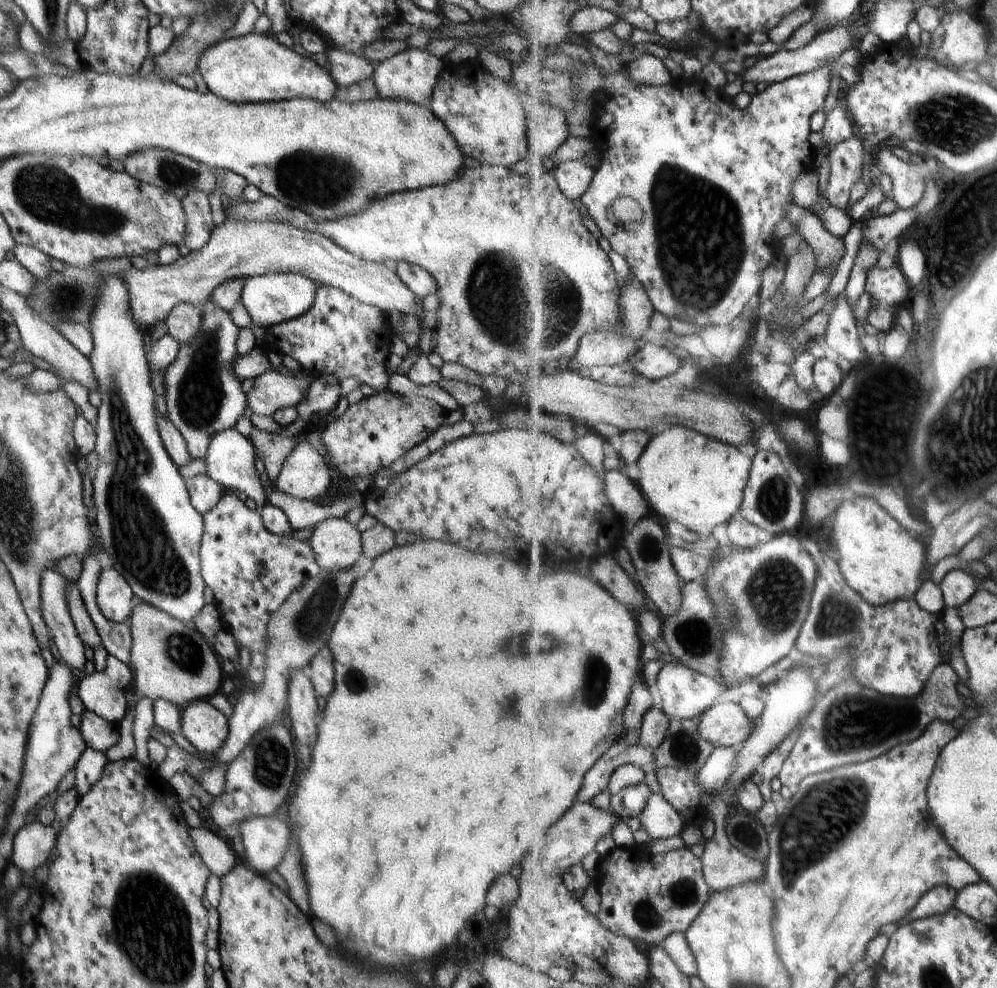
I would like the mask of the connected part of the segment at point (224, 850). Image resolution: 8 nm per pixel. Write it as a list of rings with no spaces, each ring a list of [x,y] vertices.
[[[189,826],[188,832],[211,874],[219,878],[232,870],[236,864],[235,853],[232,848],[228,848],[222,838],[203,827]]]

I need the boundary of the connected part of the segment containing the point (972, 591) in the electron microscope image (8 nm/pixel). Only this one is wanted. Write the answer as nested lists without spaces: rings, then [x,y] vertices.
[[[967,569],[950,571],[941,582],[947,606],[960,608],[968,604],[976,594],[980,585],[976,577]]]

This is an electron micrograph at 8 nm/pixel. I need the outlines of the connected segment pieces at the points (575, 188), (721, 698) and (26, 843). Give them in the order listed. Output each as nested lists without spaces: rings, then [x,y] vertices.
[[[577,160],[576,162],[558,162],[554,172],[564,194],[581,204],[582,198],[591,189],[597,169],[586,164],[584,160]]]
[[[670,662],[665,664],[658,675],[657,686],[659,687],[663,698],[663,709],[666,714],[676,720],[693,720],[698,718],[702,712],[706,712],[709,708],[720,704],[739,699],[741,696],[753,694],[758,687],[758,678],[750,680],[748,684],[742,686],[728,686],[722,681],[706,676],[688,665]]]
[[[38,820],[26,823],[14,835],[12,864],[22,872],[33,872],[46,864],[56,844],[57,834],[52,827]]]

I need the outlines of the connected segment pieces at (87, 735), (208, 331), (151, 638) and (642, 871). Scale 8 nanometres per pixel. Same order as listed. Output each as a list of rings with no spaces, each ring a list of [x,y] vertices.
[[[85,709],[79,717],[81,723],[77,729],[87,747],[103,753],[106,753],[112,746],[120,747],[121,738],[118,732],[118,723],[108,722],[88,709]]]
[[[212,297],[201,308],[200,332],[190,344],[180,344],[176,360],[164,372],[168,419],[184,437],[190,456],[196,459],[205,458],[214,434],[234,429],[247,406],[242,383],[232,372],[232,364],[239,355],[236,352],[236,338],[241,328],[234,324],[229,312],[212,302]]]
[[[148,603],[135,606],[128,621],[131,632],[130,667],[133,671],[134,686],[136,686],[134,697],[138,700],[142,696],[150,700],[164,699],[172,704],[185,706],[192,700],[209,699],[215,692],[220,692],[225,677],[218,663],[217,653],[193,625],[184,624]]]
[[[687,846],[659,856],[644,852],[640,847],[617,847],[610,856],[601,858],[596,883],[601,895],[601,908],[597,915],[602,924],[616,934],[637,941],[646,949],[663,945],[664,940],[676,932],[687,933],[703,913],[704,906],[708,904],[713,893],[704,876],[702,857],[696,856]]]

